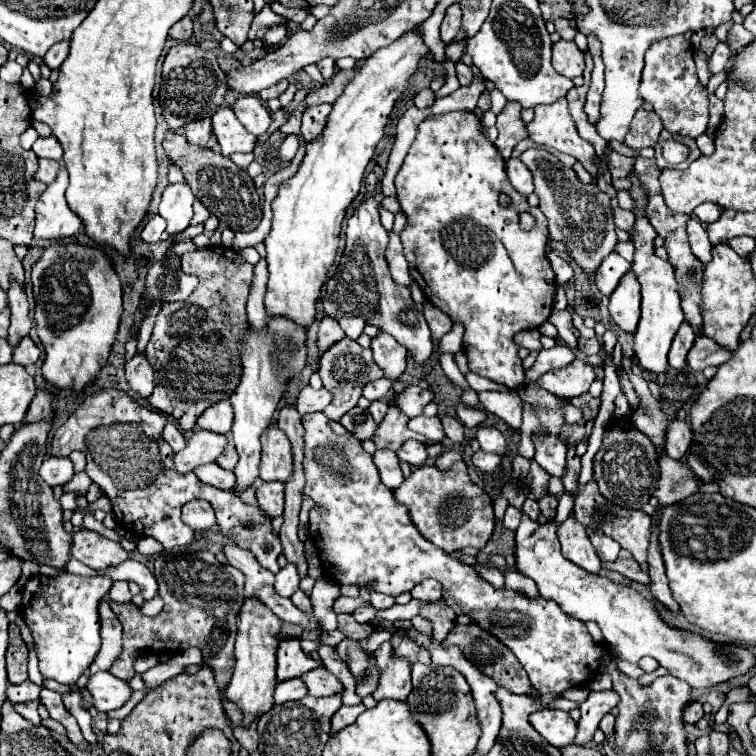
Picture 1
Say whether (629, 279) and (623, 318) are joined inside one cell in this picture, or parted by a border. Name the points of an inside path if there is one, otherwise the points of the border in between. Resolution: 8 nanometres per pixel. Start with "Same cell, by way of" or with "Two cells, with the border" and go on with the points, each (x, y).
Same cell, by way of (626, 299)

